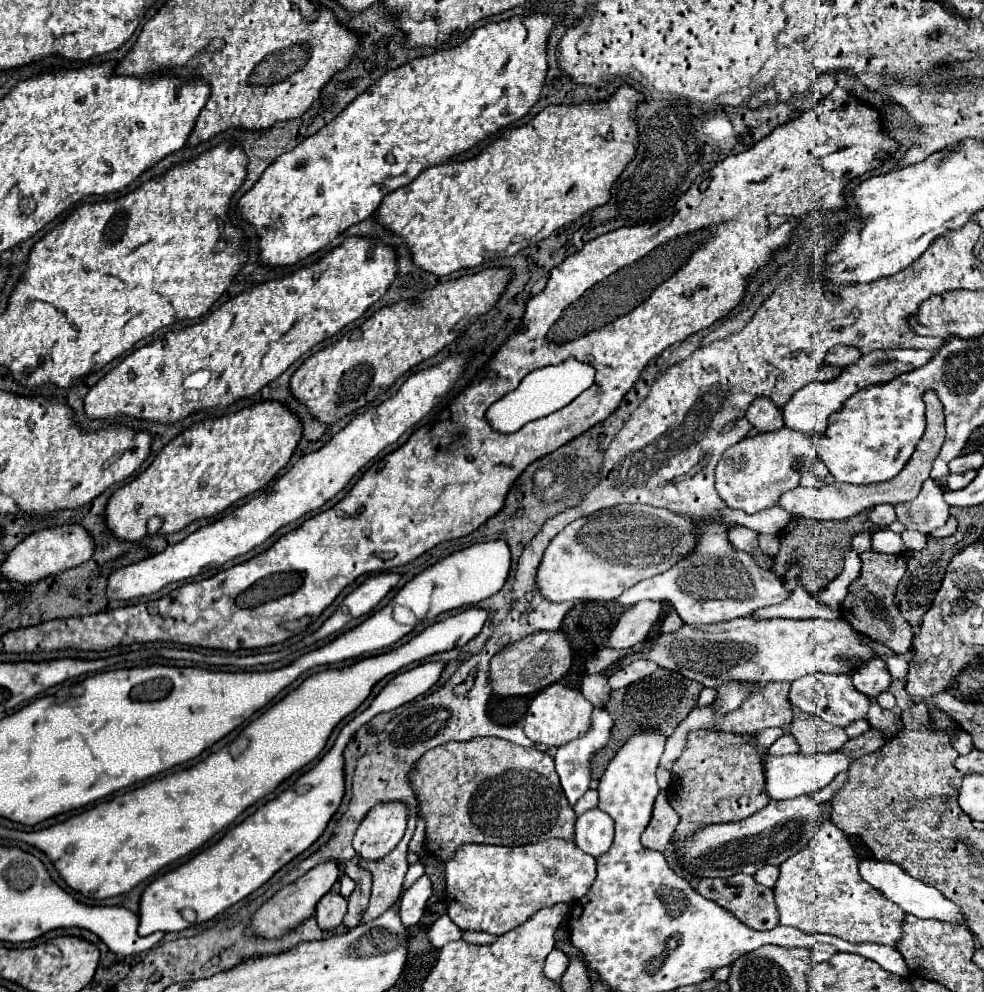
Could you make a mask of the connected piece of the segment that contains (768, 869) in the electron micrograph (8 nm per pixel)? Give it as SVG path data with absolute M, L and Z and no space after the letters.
M762 866L756 874L754 874L754 880L764 884L766 888L774 888L776 886L776 880L778 880L778 868L776 866Z

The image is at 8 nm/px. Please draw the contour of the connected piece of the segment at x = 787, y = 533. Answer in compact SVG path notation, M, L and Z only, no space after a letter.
M868 512L856 514L850 520L842 522L810 522L810 518L792 518L792 522L786 526L786 530L780 534L782 548L780 554L774 558L772 572L782 578L786 590L794 590L798 584L798 578L804 580L806 590L812 596L818 596L818 592L830 582L834 576L838 576L844 568L844 556L850 550L850 542L856 534L872 530L874 524L868 518Z

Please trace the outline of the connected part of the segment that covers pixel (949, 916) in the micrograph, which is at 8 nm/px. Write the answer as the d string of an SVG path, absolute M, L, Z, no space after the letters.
M862 860L860 874L868 884L872 884L876 890L880 890L890 902L898 904L906 914L912 914L912 916L918 916L924 920L938 920L938 922L948 922L948 924L956 924L956 926L966 926L966 916L960 912L960 908L954 902L944 898L936 888L932 888L920 880L914 880L910 874L906 874L900 866L896 866L892 862Z

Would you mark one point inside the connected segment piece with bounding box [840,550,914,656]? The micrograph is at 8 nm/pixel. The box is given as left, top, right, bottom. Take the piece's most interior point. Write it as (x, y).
(869, 607)

